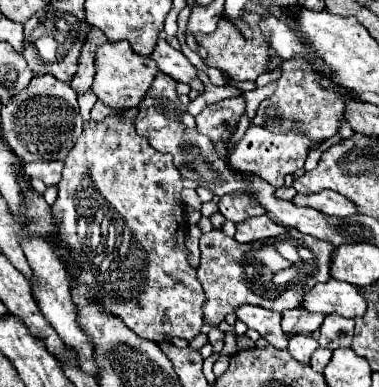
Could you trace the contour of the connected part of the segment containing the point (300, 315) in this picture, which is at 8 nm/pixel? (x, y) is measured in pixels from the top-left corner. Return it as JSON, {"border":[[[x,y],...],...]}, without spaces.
{"border":[[[293,308],[293,310],[285,310],[283,312],[283,320],[281,320],[281,328],[285,334],[299,334],[299,332],[315,332],[321,322],[323,322],[323,314],[309,314],[305,310]]]}

